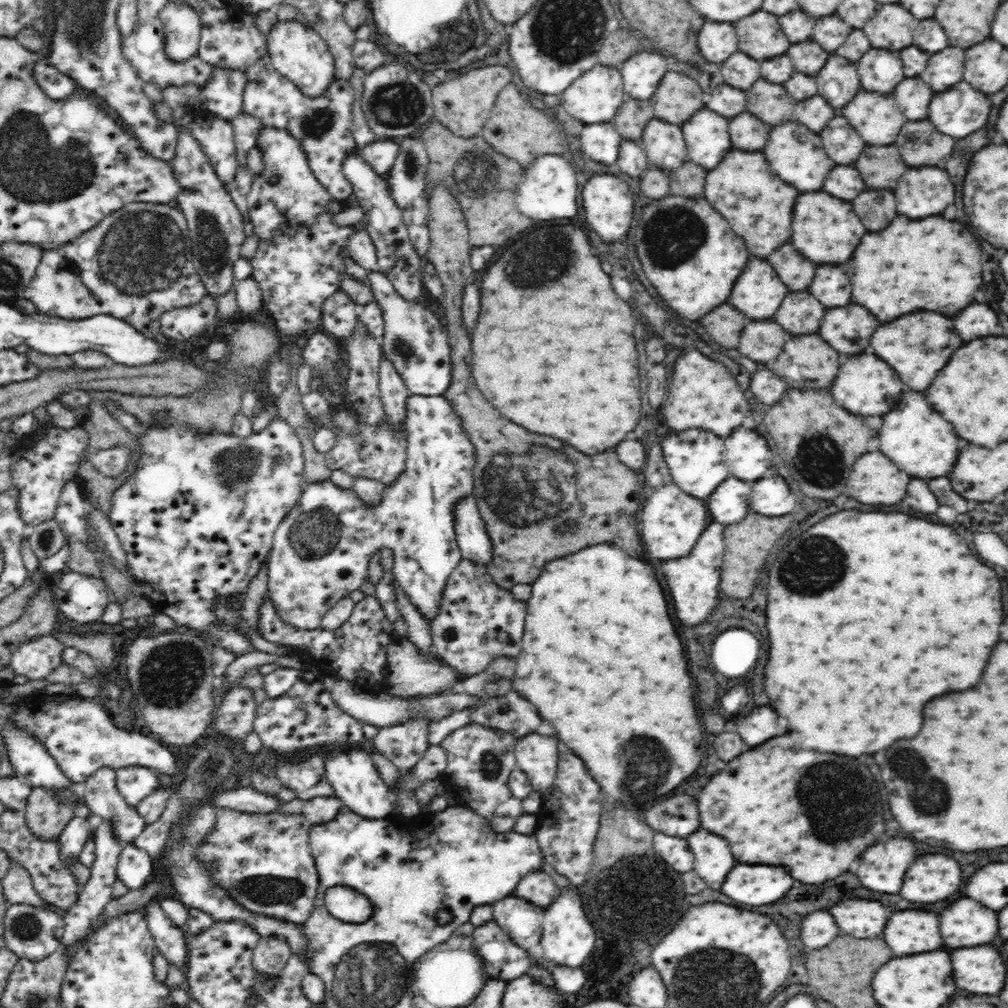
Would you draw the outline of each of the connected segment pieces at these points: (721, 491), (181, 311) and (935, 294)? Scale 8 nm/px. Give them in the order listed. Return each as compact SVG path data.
M732 476L721 482L705 500L712 520L726 525L744 520L750 510L751 483Z
M208 294L196 304L165 310L162 320L162 334L170 340L187 340L202 334L216 323L218 304Z
M896 216L888 228L866 234L856 254L840 268L852 282L852 302L866 306L882 322L916 310L954 316L974 302L974 292L982 284L980 246L974 234L942 216L922 220Z

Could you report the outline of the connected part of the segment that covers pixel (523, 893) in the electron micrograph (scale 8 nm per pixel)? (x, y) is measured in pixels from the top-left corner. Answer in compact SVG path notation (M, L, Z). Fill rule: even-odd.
M538 870L528 873L519 880L514 895L534 905L545 907L559 896L559 890L552 877L543 870Z

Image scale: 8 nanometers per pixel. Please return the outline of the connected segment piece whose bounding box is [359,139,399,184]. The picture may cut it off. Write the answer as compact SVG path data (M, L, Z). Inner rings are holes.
M381 139L359 150L363 159L386 181L399 153L398 140Z

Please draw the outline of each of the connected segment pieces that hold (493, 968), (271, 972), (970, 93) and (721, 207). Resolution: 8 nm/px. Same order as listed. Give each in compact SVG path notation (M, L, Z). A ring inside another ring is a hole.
M495 920L476 926L472 942L474 952L482 959L489 978L514 980L525 974L530 955L495 923Z
M262 936L252 954L252 967L258 971L258 979L278 977L292 956L291 948L283 938Z
M960 82L932 98L928 118L932 124L952 138L964 138L986 124L990 116L990 100L974 90L968 82Z
M732 150L716 170L706 174L704 196L730 222L730 226L734 226L736 234L744 238L750 254L754 256L768 256L792 236L790 220L798 190L780 180L760 152Z

